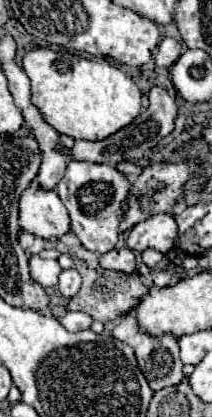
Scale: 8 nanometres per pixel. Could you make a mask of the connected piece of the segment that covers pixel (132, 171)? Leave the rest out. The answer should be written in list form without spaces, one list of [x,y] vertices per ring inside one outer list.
[[[123,162],[114,165],[114,167],[120,171],[124,177],[131,183],[133,183],[139,174],[142,172],[141,167],[131,163],[131,162]]]

